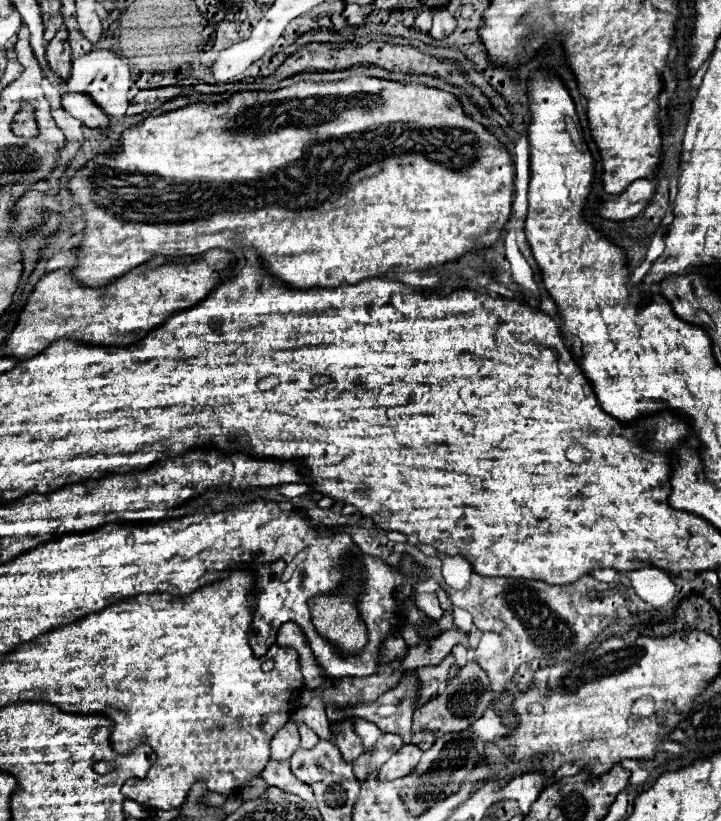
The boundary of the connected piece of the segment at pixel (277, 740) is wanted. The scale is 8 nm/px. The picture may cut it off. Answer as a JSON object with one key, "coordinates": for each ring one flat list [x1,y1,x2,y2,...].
{"coordinates":[[288,721,272,739,270,745,270,759,274,761,286,761,290,759,290,755,298,749,300,745,300,737,298,737,298,725,294,721]]}

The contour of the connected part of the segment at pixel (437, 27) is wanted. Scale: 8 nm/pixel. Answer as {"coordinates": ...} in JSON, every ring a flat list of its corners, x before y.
{"coordinates":[[446,7,436,9,436,13,434,13,434,23,432,23,432,29,430,29,432,37,436,37,436,39,448,37,448,35,454,31,454,27,456,27,456,23,454,23,452,13,450,13]]}

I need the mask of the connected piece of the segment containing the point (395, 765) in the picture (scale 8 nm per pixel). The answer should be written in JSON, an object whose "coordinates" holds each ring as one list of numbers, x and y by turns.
{"coordinates":[[408,743,408,745,402,745,380,769,380,775,386,777,386,779,400,779,400,777,406,777,414,771,414,767,418,765,422,757,422,751,420,747,416,747,414,743]]}

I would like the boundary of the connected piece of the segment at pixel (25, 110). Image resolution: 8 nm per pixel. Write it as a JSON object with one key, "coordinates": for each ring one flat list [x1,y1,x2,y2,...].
{"coordinates":[[24,105,24,107,20,109,20,113,16,115,16,119,14,119,14,123,12,123,12,131,14,131,16,135,20,135,20,137,34,137,34,135,38,133,30,105]]}

